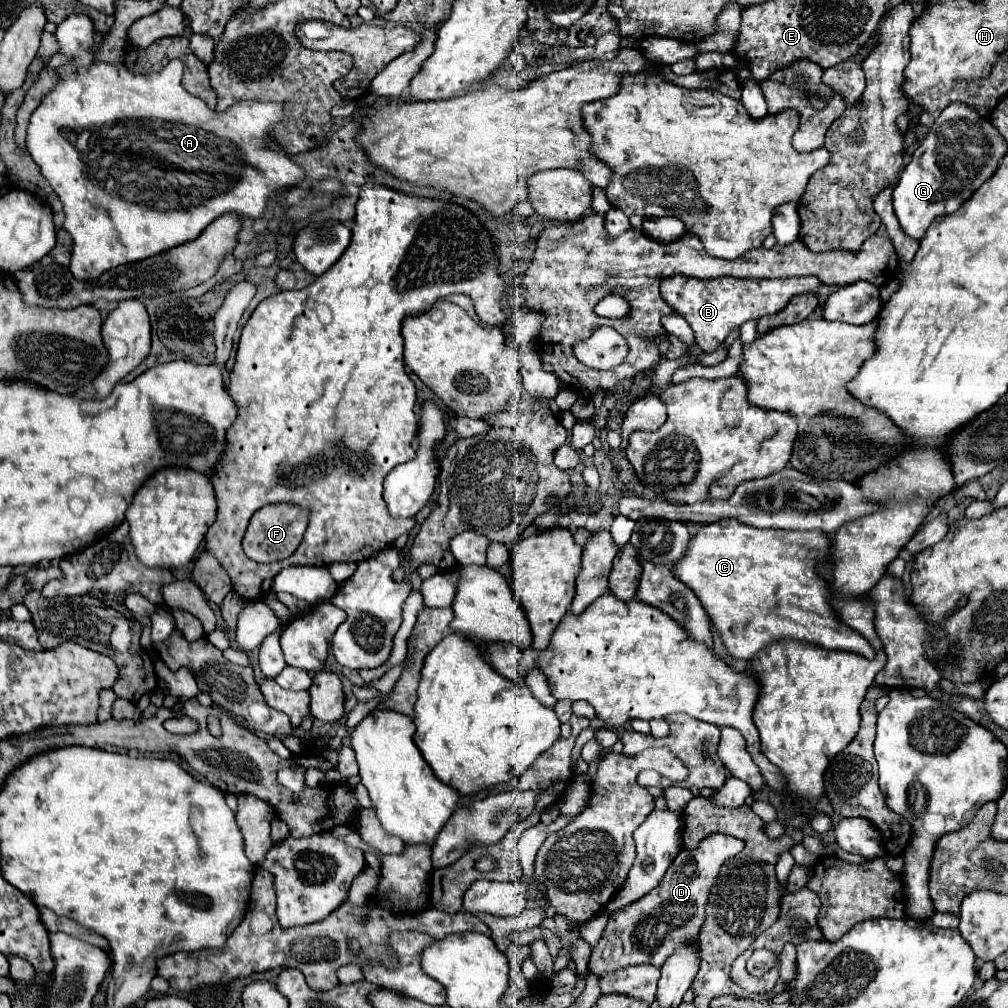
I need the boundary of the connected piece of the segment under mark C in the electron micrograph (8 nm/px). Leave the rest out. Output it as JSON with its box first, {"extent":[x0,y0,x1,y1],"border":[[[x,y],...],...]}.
{"extent":[671,519,875,661],"border":[[[721,519],[701,527],[691,537],[689,549],[677,563],[673,563],[671,571],[683,585],[687,585],[697,595],[707,615],[711,617],[715,629],[719,631],[727,647],[727,653],[733,659],[749,661],[757,651],[781,639],[801,639],[825,649],[853,651],[871,659],[875,653],[871,645],[865,641],[865,637],[843,625],[827,603],[831,587],[825,579],[821,579],[815,573],[817,561],[823,559],[827,551],[829,539],[821,531],[757,529],[737,519]]]}

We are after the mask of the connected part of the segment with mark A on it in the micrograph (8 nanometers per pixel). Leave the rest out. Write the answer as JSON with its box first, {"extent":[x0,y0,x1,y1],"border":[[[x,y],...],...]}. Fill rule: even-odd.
{"extent":[27,15,303,281],"border":[[[69,15],[61,25],[57,25],[55,35],[57,35],[57,41],[59,41],[59,51],[65,53],[65,55],[71,55],[75,61],[73,61],[73,65],[63,67],[63,73],[59,73],[61,81],[57,83],[57,87],[33,111],[29,127],[27,127],[27,149],[33,157],[33,161],[41,167],[43,177],[51,183],[51,187],[55,189],[55,193],[59,195],[59,199],[63,203],[63,211],[65,211],[63,229],[67,229],[67,233],[73,237],[73,253],[71,253],[69,269],[71,269],[75,279],[91,281],[91,279],[101,277],[105,271],[109,271],[117,265],[133,263],[133,261],[139,261],[139,259],[145,259],[145,257],[153,257],[153,255],[157,255],[165,249],[171,249],[171,247],[177,247],[185,241],[191,241],[213,219],[217,219],[219,215],[229,213],[229,211],[239,213],[243,219],[257,219],[257,217],[261,217],[261,213],[265,213],[269,197],[283,195],[287,185],[303,179],[303,169],[299,165],[295,165],[293,157],[289,157],[269,137],[269,131],[273,129],[273,125],[283,121],[283,115],[285,115],[283,105],[259,103],[259,101],[241,101],[225,113],[215,113],[201,99],[197,99],[197,97],[185,93],[185,89],[181,89],[181,73],[183,73],[183,61],[181,59],[171,61],[157,75],[131,75],[125,69],[125,65],[95,65],[93,53],[89,51],[89,47],[93,45],[93,21],[87,15]],[[117,201],[119,201],[119,205],[123,203],[123,207],[119,207],[119,211],[115,211],[111,215],[107,211],[107,207],[117,209]]]}

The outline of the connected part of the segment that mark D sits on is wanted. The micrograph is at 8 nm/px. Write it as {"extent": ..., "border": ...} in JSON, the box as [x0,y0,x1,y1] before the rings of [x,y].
{"extent":[589,833,741,975],"border":[[[719,833],[711,839],[705,839],[693,851],[683,849],[667,869],[659,887],[653,889],[653,893],[647,893],[641,901],[609,917],[603,937],[589,959],[591,971],[595,975],[601,975],[623,969],[627,965],[643,963],[661,967],[681,941],[697,939],[701,921],[705,917],[705,901],[709,897],[709,889],[713,887],[713,881],[717,881],[717,869],[721,869],[725,859],[737,855],[739,851],[741,841]]]}

